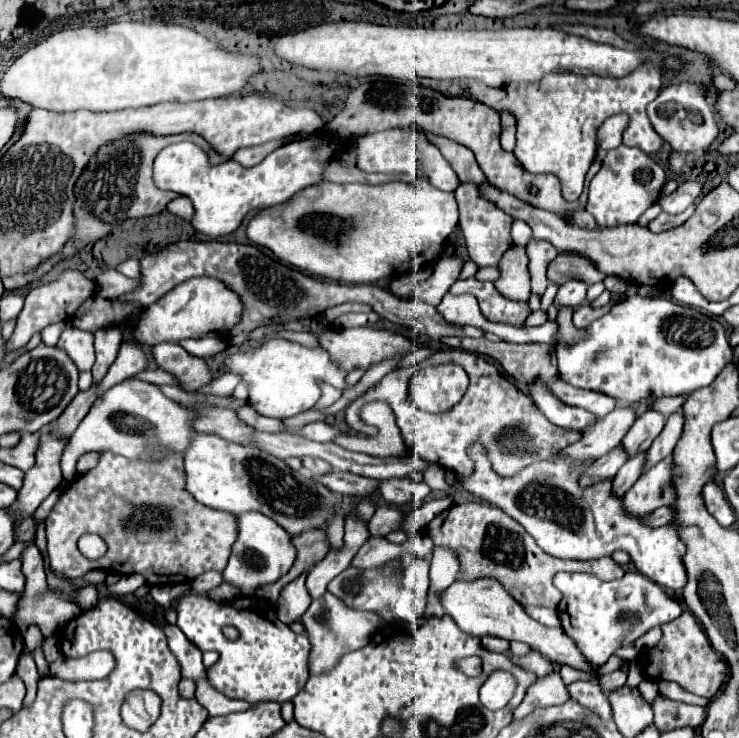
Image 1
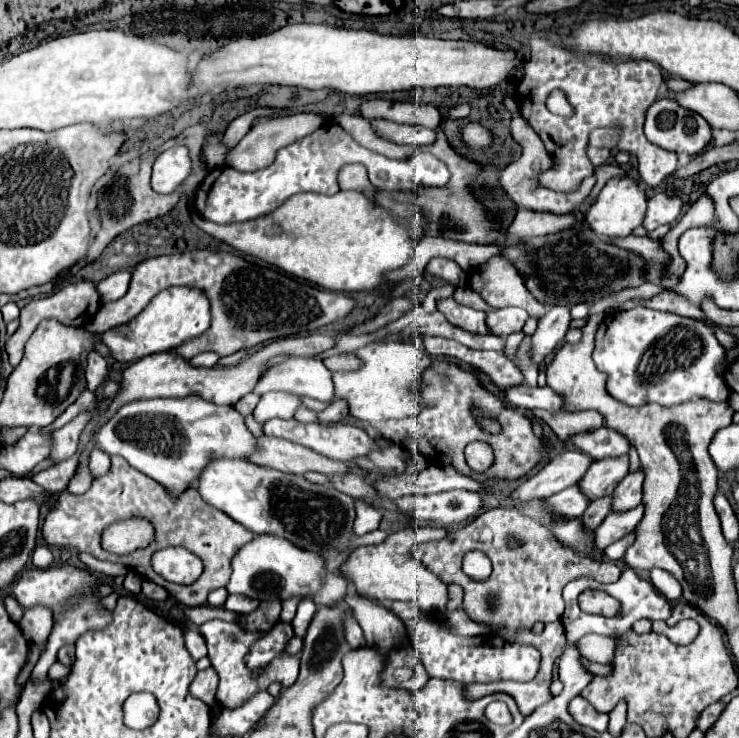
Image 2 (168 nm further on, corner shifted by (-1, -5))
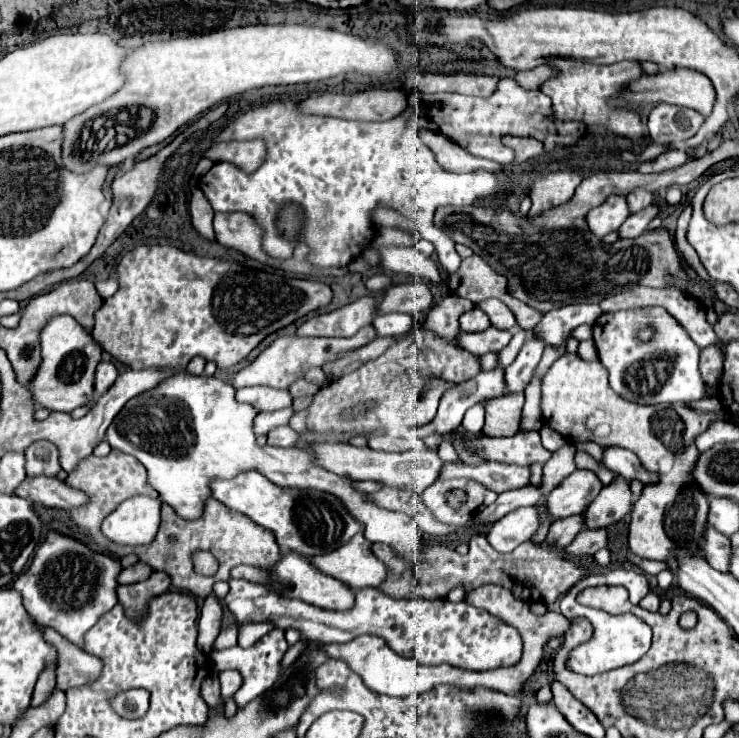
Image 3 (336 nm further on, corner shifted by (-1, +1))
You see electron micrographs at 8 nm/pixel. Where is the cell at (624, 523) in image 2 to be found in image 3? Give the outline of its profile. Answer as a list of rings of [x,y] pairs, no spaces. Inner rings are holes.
[[[582,529],[578,537],[566,547],[566,557],[594,555],[598,549],[608,545],[608,529]]]

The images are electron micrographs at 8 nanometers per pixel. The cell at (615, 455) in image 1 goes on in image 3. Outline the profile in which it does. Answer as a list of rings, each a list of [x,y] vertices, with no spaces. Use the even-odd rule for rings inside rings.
[[[520,507],[500,521],[496,521],[488,531],[488,541],[498,553],[510,553],[514,551],[522,541],[528,541],[534,537],[534,533],[540,529],[540,511],[538,507]]]

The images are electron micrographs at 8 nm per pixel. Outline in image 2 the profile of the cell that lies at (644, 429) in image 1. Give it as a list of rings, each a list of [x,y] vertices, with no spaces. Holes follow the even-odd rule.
[[[624,457],[594,461],[588,467],[586,475],[578,481],[578,489],[588,497],[588,501],[600,499],[610,495],[618,485],[618,479],[622,479],[626,473],[628,473],[628,459]]]

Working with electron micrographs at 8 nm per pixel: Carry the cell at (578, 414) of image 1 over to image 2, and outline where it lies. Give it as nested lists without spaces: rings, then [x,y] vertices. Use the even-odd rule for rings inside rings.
[[[600,427],[590,433],[580,433],[570,439],[570,443],[580,449],[582,453],[590,455],[594,461],[606,459],[606,457],[622,457],[630,453],[628,441],[612,431],[610,427]]]

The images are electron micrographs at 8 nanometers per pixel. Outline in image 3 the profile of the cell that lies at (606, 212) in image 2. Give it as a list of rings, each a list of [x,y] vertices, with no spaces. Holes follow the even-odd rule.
[[[610,195],[602,205],[594,207],[586,219],[588,219],[590,229],[598,237],[606,237],[610,231],[620,229],[620,225],[626,221],[628,215],[630,215],[630,209],[628,209],[626,197]]]

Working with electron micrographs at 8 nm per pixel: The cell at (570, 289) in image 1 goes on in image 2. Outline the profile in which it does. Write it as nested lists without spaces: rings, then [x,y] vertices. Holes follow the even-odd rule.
[[[548,307],[546,315],[538,321],[538,329],[532,335],[530,359],[538,367],[542,359],[564,339],[570,325],[570,307]]]

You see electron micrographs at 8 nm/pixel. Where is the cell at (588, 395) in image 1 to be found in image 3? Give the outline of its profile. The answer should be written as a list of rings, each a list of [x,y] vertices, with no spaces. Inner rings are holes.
[[[504,369],[478,373],[478,377],[472,377],[470,381],[464,381],[458,387],[444,393],[436,417],[428,425],[418,429],[420,439],[424,439],[432,433],[438,433],[438,435],[450,433],[454,427],[458,427],[462,423],[464,413],[472,405],[476,405],[478,401],[484,401],[484,399],[492,399],[492,397],[496,399],[496,397],[504,397],[504,395],[506,395]]]

